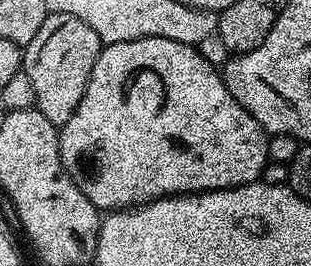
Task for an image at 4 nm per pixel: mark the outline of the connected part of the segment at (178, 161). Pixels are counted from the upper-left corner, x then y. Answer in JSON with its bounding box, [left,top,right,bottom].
[58,38,268,211]

